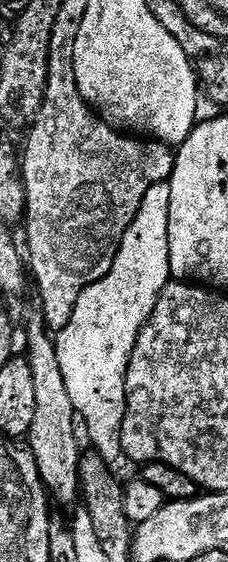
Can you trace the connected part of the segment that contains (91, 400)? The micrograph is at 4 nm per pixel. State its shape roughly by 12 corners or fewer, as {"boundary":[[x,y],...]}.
{"boundary":[[171,184],[57,332],[90,446],[124,458],[127,366],[172,282]]}

